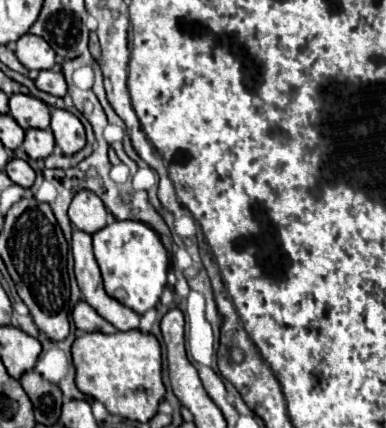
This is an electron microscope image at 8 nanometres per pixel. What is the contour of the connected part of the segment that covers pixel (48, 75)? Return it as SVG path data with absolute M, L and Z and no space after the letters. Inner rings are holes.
M54 66L50 70L42 70L40 76L36 78L36 86L48 94L54 94L54 96L64 96L68 90L60 66Z

